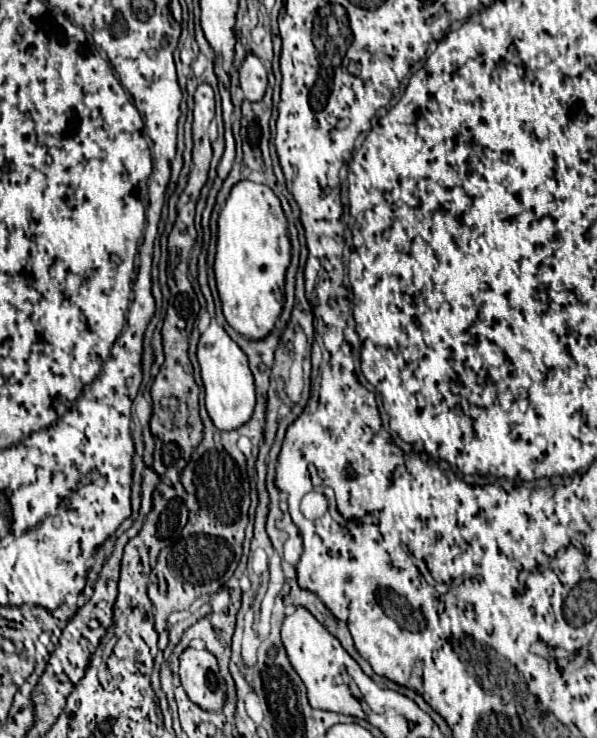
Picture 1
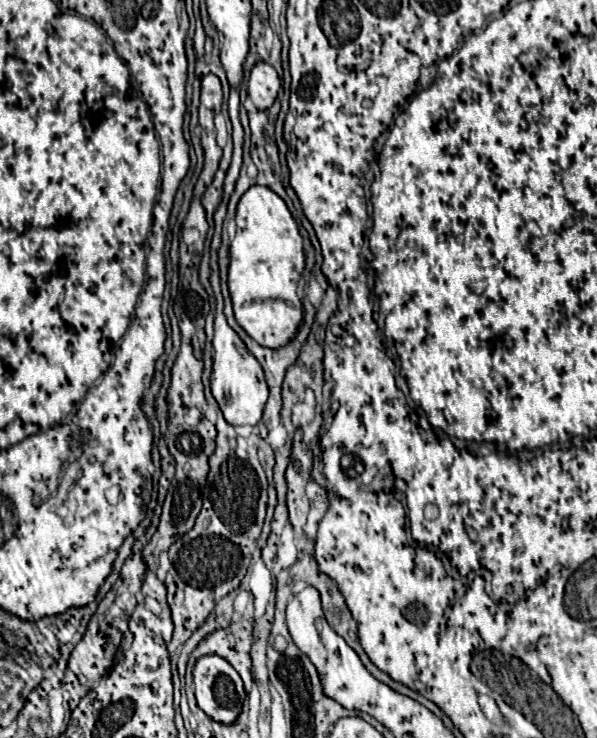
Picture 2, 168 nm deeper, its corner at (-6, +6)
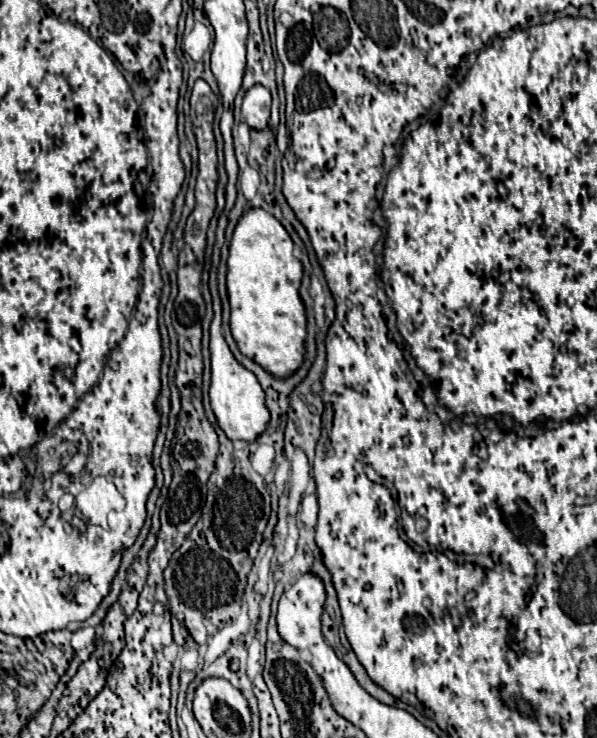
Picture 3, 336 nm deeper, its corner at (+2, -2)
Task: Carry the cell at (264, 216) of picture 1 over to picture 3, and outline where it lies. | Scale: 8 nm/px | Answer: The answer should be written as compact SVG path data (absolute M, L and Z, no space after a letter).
M250 208L238 220L228 256L230 328L240 352L268 368L272 376L288 376L304 362L306 308L300 298L302 262L292 254L294 244L284 226L266 210Z

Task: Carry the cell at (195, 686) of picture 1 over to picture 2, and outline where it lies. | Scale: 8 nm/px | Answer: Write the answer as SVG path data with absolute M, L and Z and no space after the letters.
M208 654L208 656L200 656L196 660L194 666L194 686L196 686L196 700L198 706L216 722L234 722L240 714L242 708L242 700L244 700L244 688L242 688L242 680L238 676L238 672L220 656L216 654Z

